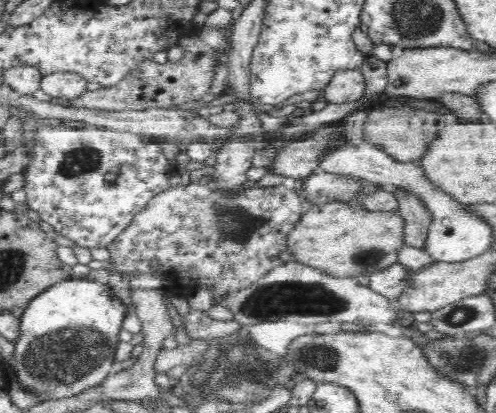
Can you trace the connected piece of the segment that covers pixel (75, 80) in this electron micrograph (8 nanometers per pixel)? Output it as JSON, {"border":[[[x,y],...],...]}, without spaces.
{"border":[[[57,71],[46,75],[40,82],[40,88],[55,98],[73,101],[89,92],[88,80],[77,72]]]}

